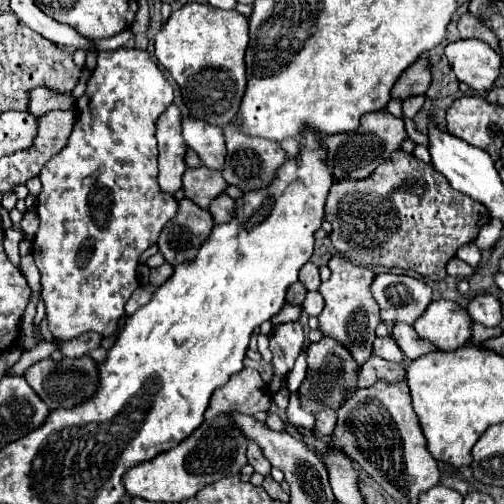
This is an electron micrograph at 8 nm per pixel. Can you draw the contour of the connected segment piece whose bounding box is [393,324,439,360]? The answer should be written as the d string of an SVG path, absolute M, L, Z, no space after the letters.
M395 324L393 328L393 338L397 342L397 346L403 350L403 354L409 360L415 360L427 352L437 352L439 348L435 344L431 344L429 340L417 336L415 328L409 324Z

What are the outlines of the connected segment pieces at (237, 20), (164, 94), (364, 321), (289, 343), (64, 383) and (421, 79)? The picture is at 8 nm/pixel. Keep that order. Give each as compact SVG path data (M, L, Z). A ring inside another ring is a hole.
M185 4L171 14L155 38L155 56L179 84L183 102L191 116L213 126L231 124L247 90L245 50L249 44L249 22L237 10L223 12L209 4Z
M115 50L115 52L101 52L97 58L97 68L93 70L89 82L87 82L87 92L85 96L81 96L77 100L77 110L79 110L79 118L77 124L71 132L69 142L65 144L65 148L55 154L39 172L39 180L43 184L41 194L37 196L37 216L41 220L41 226L33 238L33 256L35 256L35 264L41 272L41 284L43 284L43 302L47 308L47 322L49 322L49 330L55 338L59 340L69 340L75 336L81 336L85 332L97 332L103 338L117 334L119 330L119 320L123 318L123 306L125 302L131 298L131 294L137 290L139 282L137 282L137 258L141 256L141 252L145 252L149 246L153 246L159 238L161 228L175 216L177 212L177 202L173 200L173 196L165 196L159 192L159 184L157 184L157 140L155 140L155 130L157 130L157 120L159 116L173 104L173 88L171 84L165 80L165 76L161 74L161 70L153 64L153 60L149 58L147 52L141 50Z
M333 256L329 266L331 266L331 278L329 282L323 282L319 288L321 296L325 298L325 308L319 314L319 330L323 332L323 336L343 344L351 352L357 366L363 366L373 354L375 328L381 322L379 306L375 304L369 292L369 284L375 274L369 268L357 266L343 256Z
M299 322L279 324L271 332L269 340L271 340L273 366L275 366L275 380L271 384L271 392L277 392L285 384L285 374L293 368L297 356L305 346L303 326Z
M89 356L75 358L75 360L63 358L59 362L41 360L41 362L33 364L25 372L25 380L37 392L37 396L47 404L49 410L75 408L75 406L83 404L85 400L89 400L97 392L97 386L99 386L99 370L97 370L97 364Z
M423 56L415 64L411 64L411 68L407 68L407 72L403 72L403 76L399 76L399 80L395 82L395 88L391 90L391 98L405 100L411 96L425 94L425 90L429 88L429 82L431 82L429 60Z

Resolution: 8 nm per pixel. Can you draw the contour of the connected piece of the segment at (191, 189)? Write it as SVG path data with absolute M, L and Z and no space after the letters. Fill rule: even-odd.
M187 168L183 174L183 186L181 190L185 192L185 198L193 200L199 208L209 208L209 202L219 196L225 190L227 182L223 180L219 170L211 168Z

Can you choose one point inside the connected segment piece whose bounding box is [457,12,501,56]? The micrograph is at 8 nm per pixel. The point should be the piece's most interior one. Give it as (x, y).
(469, 27)

